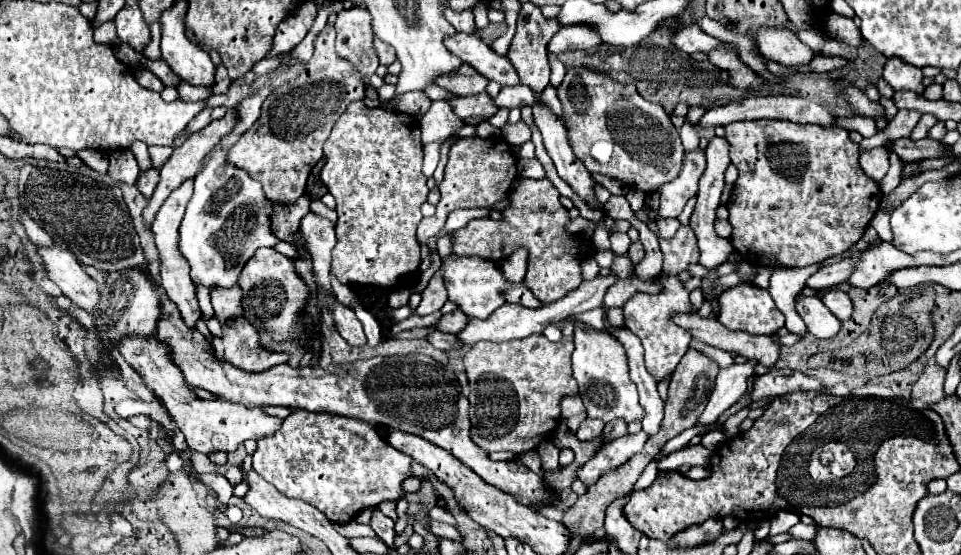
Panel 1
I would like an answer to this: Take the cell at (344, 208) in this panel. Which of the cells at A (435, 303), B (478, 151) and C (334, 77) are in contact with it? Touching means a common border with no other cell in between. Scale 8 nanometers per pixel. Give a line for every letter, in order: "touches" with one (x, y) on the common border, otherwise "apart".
A: apart
B: touches (416, 231)
C: touches (335, 122)

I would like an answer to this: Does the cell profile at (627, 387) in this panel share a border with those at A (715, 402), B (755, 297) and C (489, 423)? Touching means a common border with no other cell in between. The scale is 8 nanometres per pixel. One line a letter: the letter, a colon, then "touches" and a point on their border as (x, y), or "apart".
A: apart
B: apart
C: touches (571, 368)

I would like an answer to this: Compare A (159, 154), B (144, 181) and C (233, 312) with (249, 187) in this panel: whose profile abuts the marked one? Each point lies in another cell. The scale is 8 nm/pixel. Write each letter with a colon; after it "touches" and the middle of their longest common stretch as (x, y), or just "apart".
A: apart
B: apart
C: touches (225, 288)

